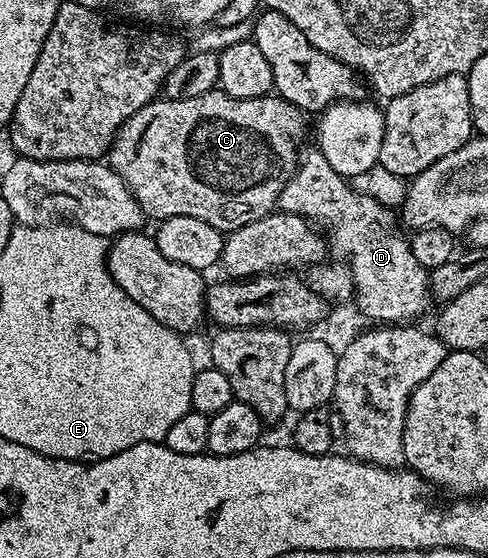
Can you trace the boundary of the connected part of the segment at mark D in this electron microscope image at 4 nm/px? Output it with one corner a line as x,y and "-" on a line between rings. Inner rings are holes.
319,149
312,151
301,150
298,155
296,171
280,194
279,206
285,211
301,215
311,221
326,236
326,247
331,258
343,261
352,274
352,290
354,302
368,321
380,322
384,325
400,325
405,321
416,321
430,302
430,288
428,285
429,272
422,265
418,265
412,252
412,244
396,232
398,219
392,215
372,195
351,187
349,180
331,168
330,163

